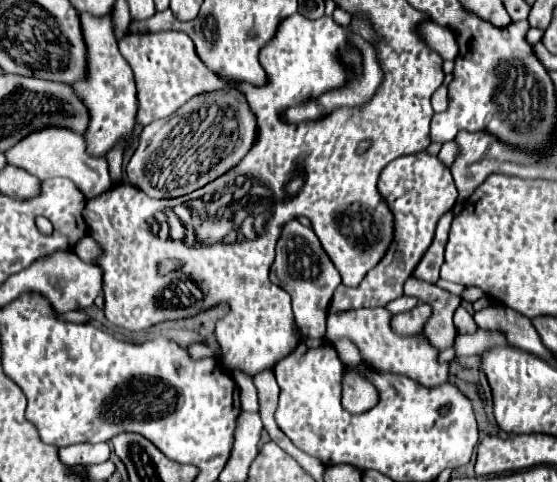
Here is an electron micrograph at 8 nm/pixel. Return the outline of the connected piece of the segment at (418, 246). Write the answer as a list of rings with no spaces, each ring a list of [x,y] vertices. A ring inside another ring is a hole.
[[[427,152],[399,156],[397,160],[387,164],[379,176],[377,188],[381,198],[385,200],[385,204],[395,216],[393,242],[389,244],[381,262],[367,272],[367,276],[357,288],[349,288],[341,284],[335,290],[329,306],[331,312],[347,312],[355,308],[377,308],[403,296],[403,284],[411,276],[411,270],[415,270],[415,264],[419,264],[419,258],[423,258],[427,246],[431,244],[439,218],[447,210],[451,210],[457,200],[457,190],[455,190],[451,172],[443,170],[437,158]]]

